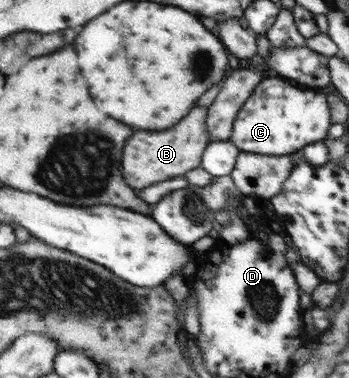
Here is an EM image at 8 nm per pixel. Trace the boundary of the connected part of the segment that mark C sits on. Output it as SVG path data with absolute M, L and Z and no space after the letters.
M279 77L261 78L252 95L238 111L228 140L238 147L239 152L288 155L296 152L296 149L300 151L308 143L323 140L330 124L324 95L294 87L286 81L280 81Z

